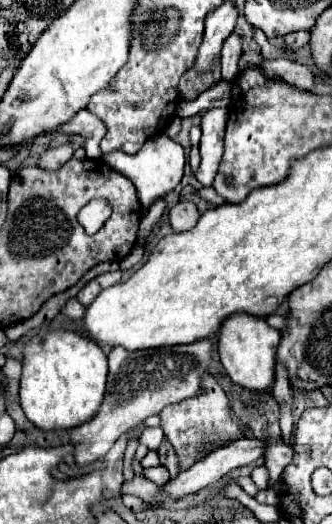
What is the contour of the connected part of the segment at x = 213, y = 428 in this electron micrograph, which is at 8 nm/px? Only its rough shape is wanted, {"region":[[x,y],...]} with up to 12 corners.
{"region":[[209,372],[201,390],[159,412],[181,470],[199,460],[203,436],[237,436],[223,388]]}

